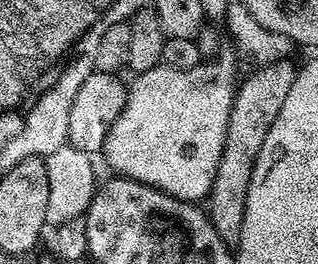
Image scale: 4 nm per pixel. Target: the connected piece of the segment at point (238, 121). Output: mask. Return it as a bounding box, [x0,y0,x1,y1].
[205,60,297,243]

